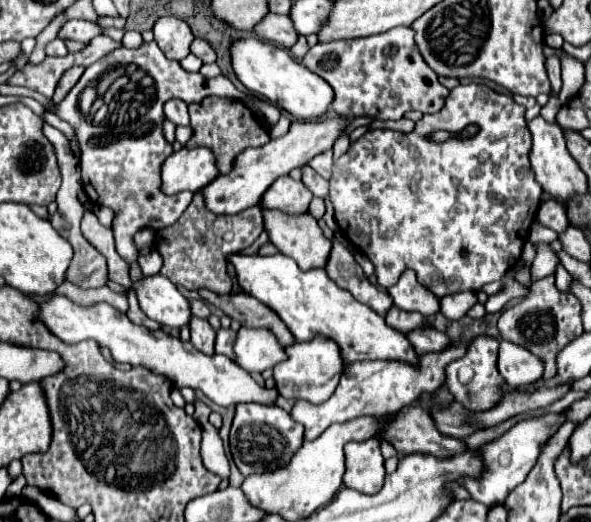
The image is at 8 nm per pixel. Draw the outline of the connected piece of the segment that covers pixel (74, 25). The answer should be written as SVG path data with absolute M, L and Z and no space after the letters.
M68 19L62 29L58 31L58 39L62 41L82 41L88 43L96 35L108 35L116 41L124 37L124 29L102 29L98 23L92 21L82 21L82 19Z

